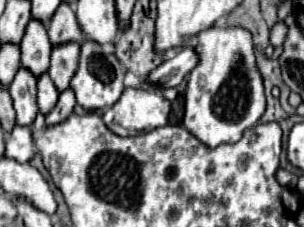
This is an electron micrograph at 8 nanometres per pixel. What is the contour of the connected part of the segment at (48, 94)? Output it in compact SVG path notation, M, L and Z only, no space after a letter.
M44 72L38 78L38 108L40 108L40 112L48 114L54 108L56 98L58 98L58 90L56 90L52 78L48 76L48 72Z

